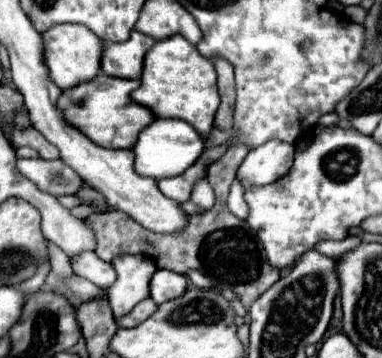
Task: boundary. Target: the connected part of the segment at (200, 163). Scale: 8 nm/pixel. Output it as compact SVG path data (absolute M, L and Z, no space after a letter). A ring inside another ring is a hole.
M204 150L202 156L200 156L184 174L180 174L180 176L176 176L176 178L164 178L164 180L160 180L160 182L158 182L160 190L162 190L168 198L172 198L172 200L176 200L176 202L180 202L180 204L182 204L182 202L188 202L190 196L192 196L194 184L196 184L198 180L206 178L206 164L208 164L210 160L218 160L222 154L224 154L224 150Z

